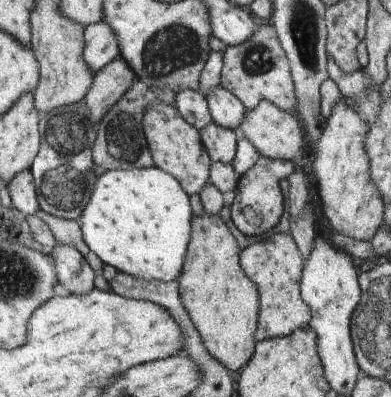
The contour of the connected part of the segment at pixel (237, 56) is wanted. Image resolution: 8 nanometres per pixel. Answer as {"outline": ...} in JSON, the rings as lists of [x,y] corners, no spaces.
{"outline":[[[259,21],[254,34],[244,44],[227,46],[222,60],[224,66],[220,86],[234,94],[247,111],[254,110],[261,100],[270,101],[286,112],[295,111],[297,96],[290,61],[280,44],[274,25]]]}

